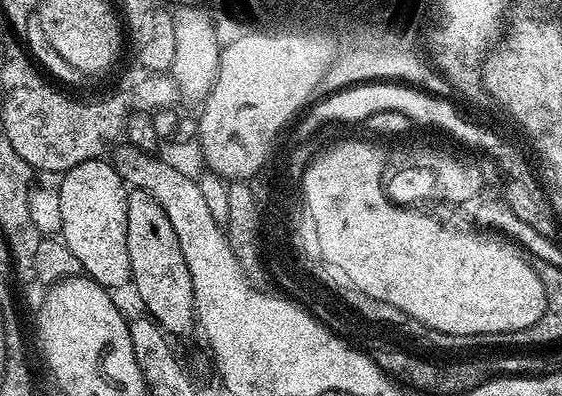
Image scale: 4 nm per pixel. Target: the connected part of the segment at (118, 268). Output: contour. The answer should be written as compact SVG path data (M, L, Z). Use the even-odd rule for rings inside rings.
M100 157L97 159L85 160L83 163L71 168L62 173L61 178L57 183L57 190L61 197L61 225L63 226L61 238L66 243L67 248L73 253L73 257L77 257L77 261L81 261L83 266L82 274L87 278L97 281L103 287L108 289L116 289L115 287L128 286L131 283L131 266L129 265L129 245L127 244L127 192L128 184L119 175L118 170L110 162L106 163L106 158Z

